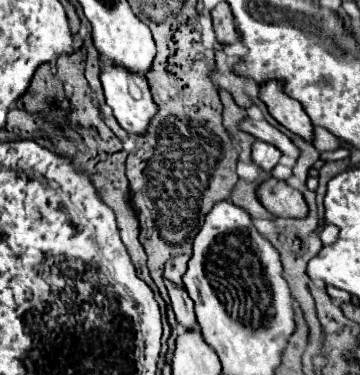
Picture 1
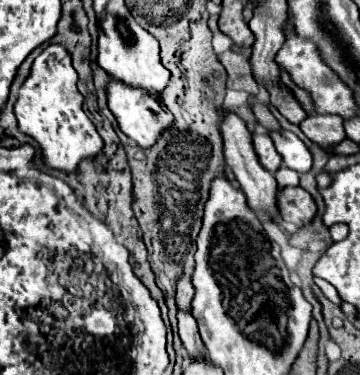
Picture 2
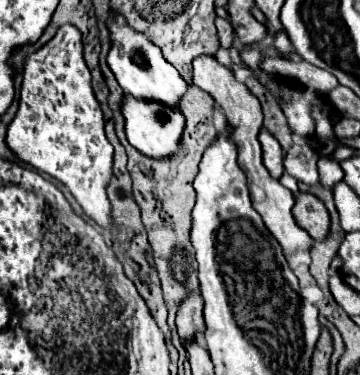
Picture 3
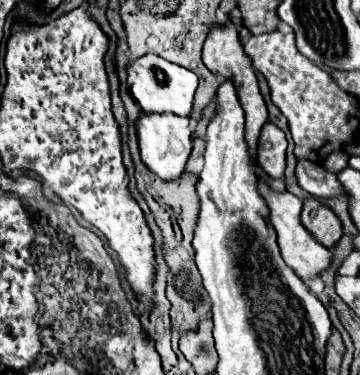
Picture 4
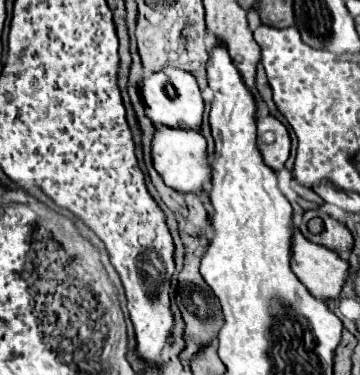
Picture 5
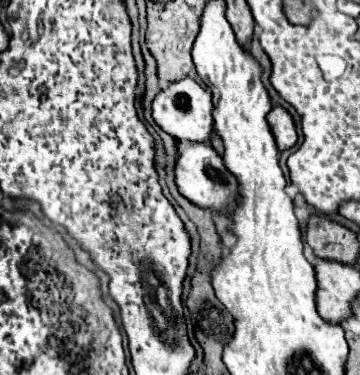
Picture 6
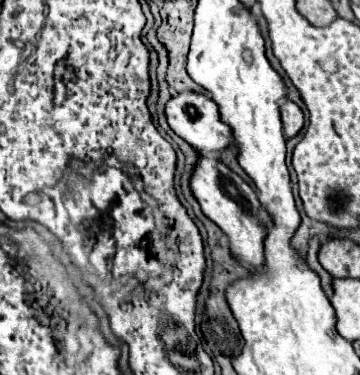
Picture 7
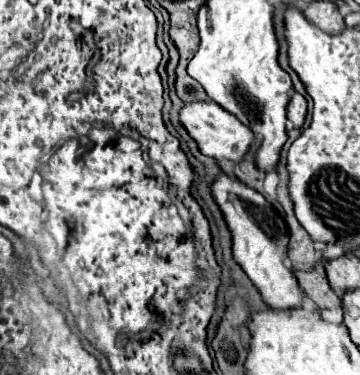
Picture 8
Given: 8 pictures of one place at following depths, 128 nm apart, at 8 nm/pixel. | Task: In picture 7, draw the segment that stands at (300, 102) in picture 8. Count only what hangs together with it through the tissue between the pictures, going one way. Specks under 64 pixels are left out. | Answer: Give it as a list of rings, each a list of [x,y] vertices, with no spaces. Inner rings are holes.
[[[284,98],[280,102],[280,116],[282,116],[282,124],[284,124],[284,136],[286,138],[294,138],[304,126],[302,110],[294,102]]]

